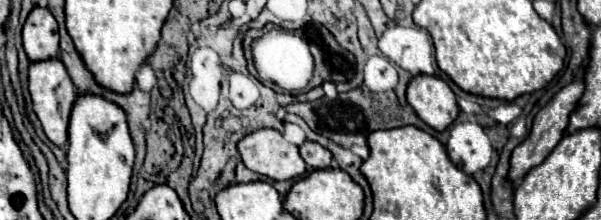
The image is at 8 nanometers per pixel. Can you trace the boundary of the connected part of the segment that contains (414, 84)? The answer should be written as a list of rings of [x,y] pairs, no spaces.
[[[416,75],[410,79],[406,99],[418,117],[436,131],[444,131],[458,115],[456,95],[436,75]]]

